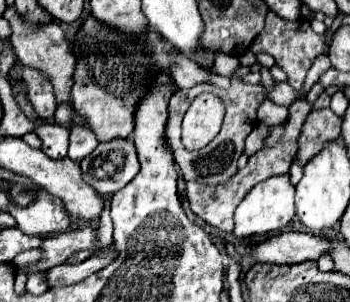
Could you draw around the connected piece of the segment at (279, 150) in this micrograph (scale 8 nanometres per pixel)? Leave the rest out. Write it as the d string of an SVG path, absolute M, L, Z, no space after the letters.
M299 99L295 101L291 107L289 107L289 121L281 127L273 127L269 137L265 139L265 147L255 153L253 157L249 157L247 165L243 169L237 171L237 175L233 175L231 179L227 179L227 183L219 183L215 187L211 185L201 185L201 183L193 183L189 181L187 183L187 199L191 203L191 211L203 219L207 225L211 227L217 227L221 229L223 233L231 233L233 231L233 211L237 209L237 205L243 201L243 197L257 185L261 183L263 179L269 179L269 177L275 177L275 175L283 175L283 173L289 173L289 167L291 167L291 161L293 161L293 155L297 151L297 137L299 137L299 131L305 123L305 117L307 113L311 111L311 103L305 101L305 99Z

